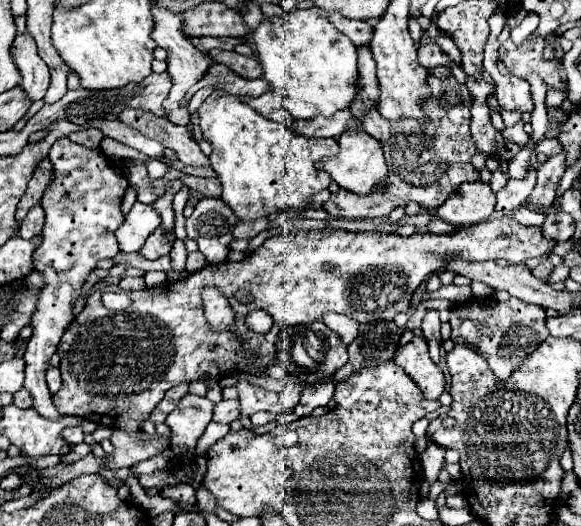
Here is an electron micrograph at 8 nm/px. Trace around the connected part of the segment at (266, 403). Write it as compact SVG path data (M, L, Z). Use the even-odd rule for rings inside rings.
M241 380L237 384L239 390L239 402L241 402L241 414L251 416L259 410L269 410L275 414L281 414L281 406L279 406L279 398L277 392L269 392L265 388L259 388L255 384L249 384L245 380Z

